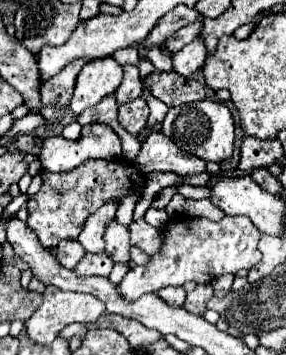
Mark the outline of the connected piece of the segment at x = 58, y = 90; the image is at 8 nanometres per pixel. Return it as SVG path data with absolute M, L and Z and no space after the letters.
M78 58L78 60L70 62L64 70L60 70L54 78L42 82L42 88L40 88L42 110L40 110L40 114L46 118L48 124L60 120L68 112L74 82L76 82L76 76L84 64L86 64L86 60Z

